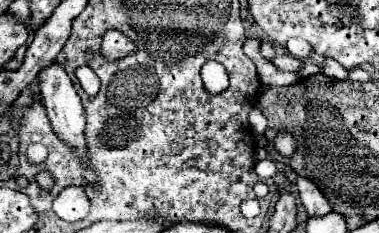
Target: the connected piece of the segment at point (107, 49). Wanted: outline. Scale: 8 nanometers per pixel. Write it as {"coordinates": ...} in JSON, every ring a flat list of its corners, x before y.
{"coordinates":[[108,31,104,35,104,41,102,41,102,55,104,55,104,59,116,61,116,59,120,59,120,57,124,57,128,53,134,53,134,51,136,51,136,47,126,35,122,35,118,31]]}

